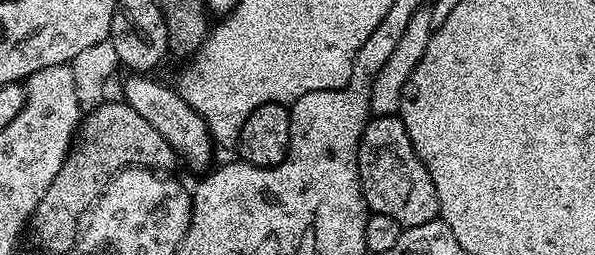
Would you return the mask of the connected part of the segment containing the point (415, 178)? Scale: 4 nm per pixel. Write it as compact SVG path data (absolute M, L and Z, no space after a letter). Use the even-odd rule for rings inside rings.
M391 115L372 118L359 139L359 180L363 186L363 200L374 214L393 217L400 228L425 225L438 216L437 189L421 157L417 157L402 119Z

